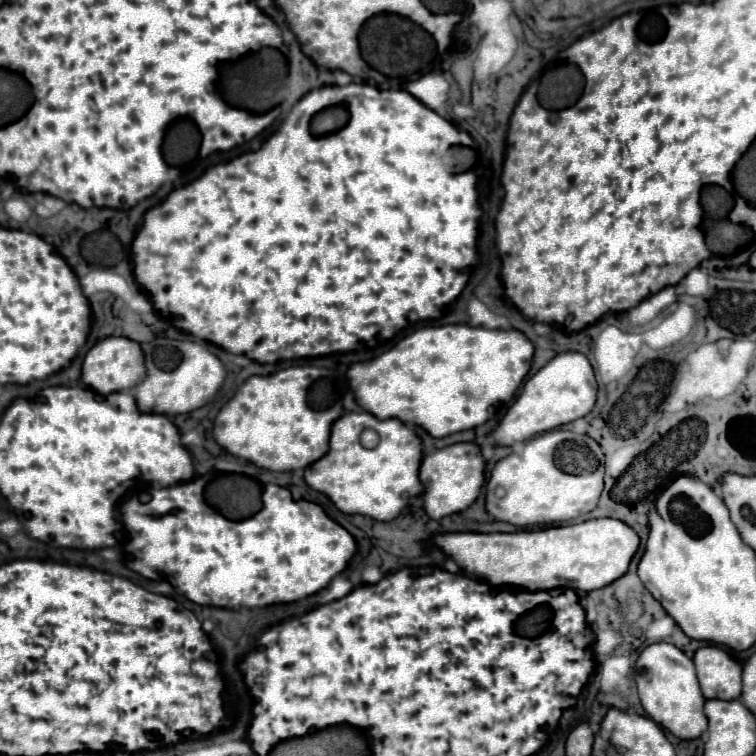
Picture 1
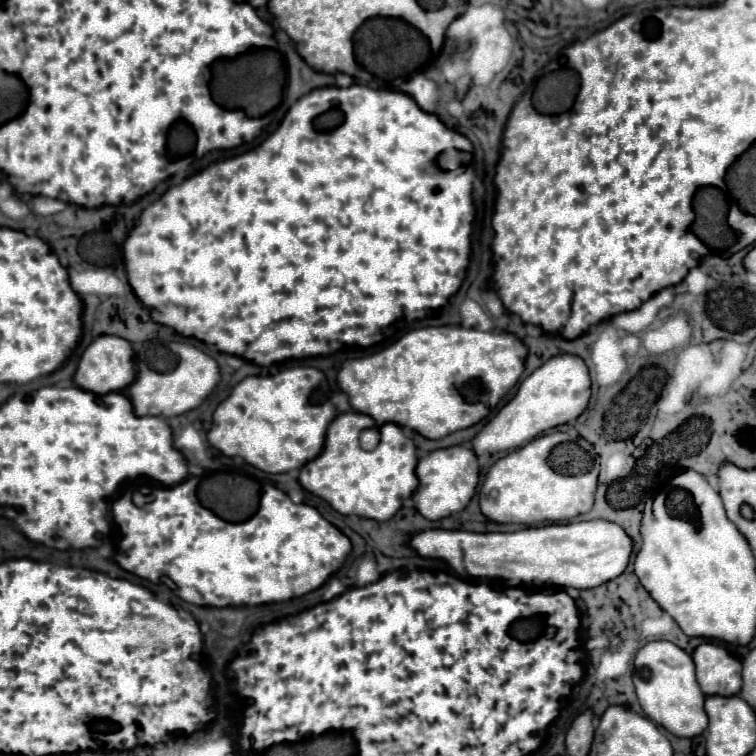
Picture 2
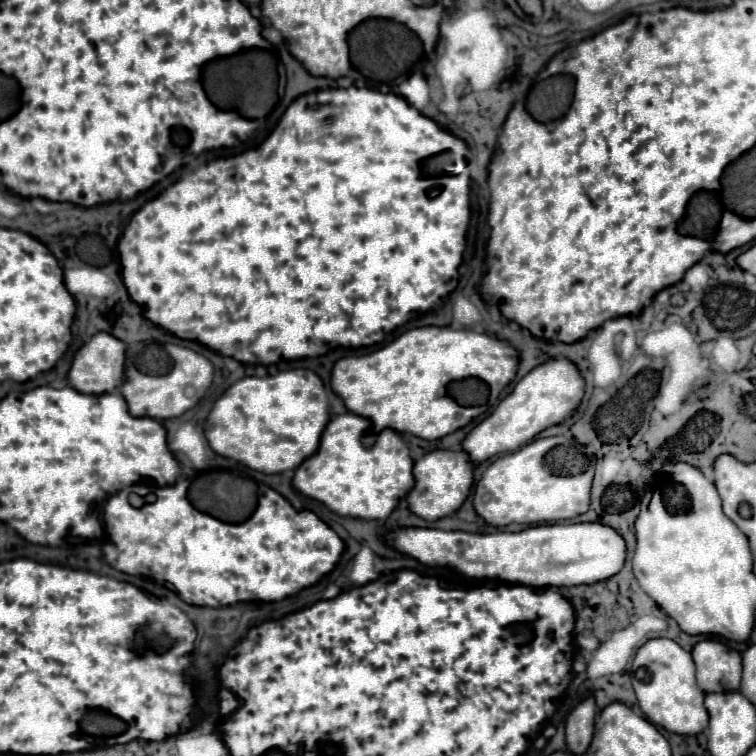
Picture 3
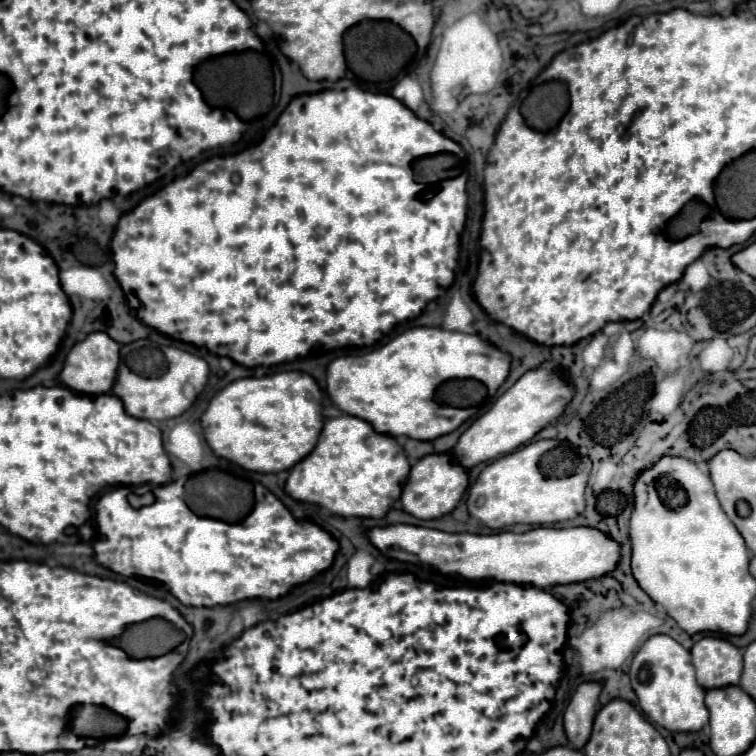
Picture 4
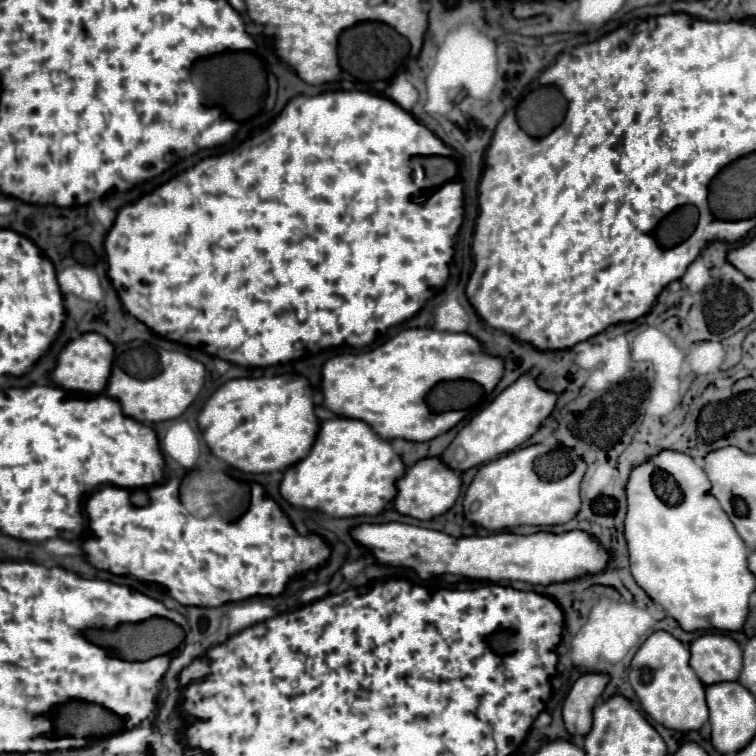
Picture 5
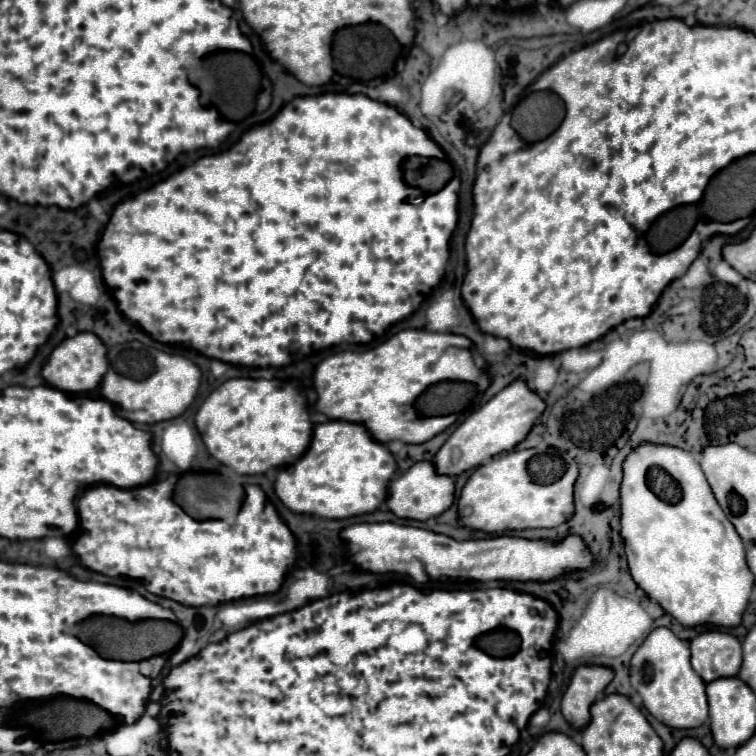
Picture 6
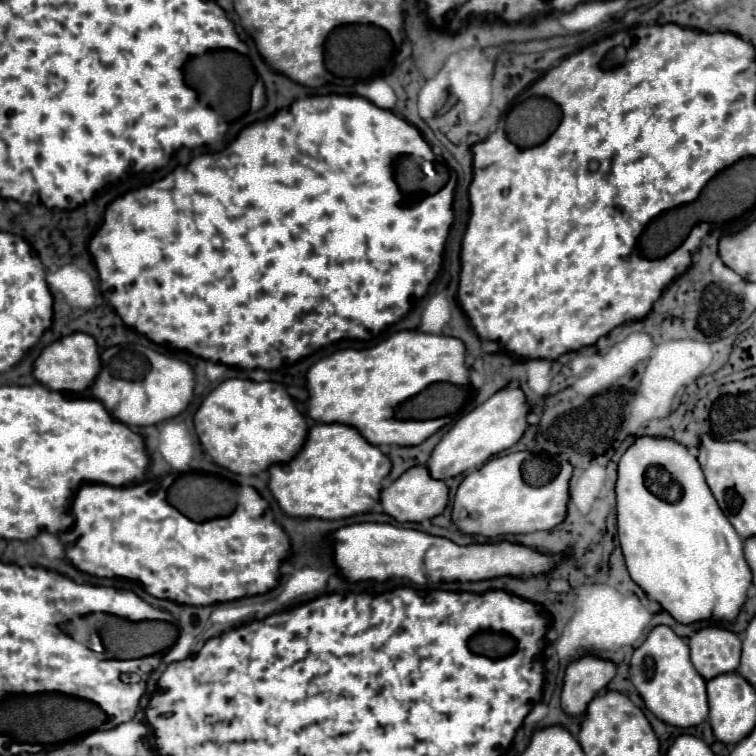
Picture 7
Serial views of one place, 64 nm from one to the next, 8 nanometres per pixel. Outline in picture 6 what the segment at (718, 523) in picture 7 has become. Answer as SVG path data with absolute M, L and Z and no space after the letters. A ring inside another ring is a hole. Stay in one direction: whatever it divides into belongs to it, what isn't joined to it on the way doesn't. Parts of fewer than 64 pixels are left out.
M642 444L624 462L620 496L622 538L634 582L684 628L709 624L720 628L738 626L754 588L754 576L744 560L744 542L712 496L710 484L696 458L682 448Z

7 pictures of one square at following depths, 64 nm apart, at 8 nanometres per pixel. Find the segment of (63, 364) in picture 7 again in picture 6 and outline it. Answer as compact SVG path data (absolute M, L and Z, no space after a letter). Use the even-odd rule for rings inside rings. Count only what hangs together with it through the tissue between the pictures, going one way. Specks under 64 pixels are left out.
M80 332L74 338L64 340L60 346L56 346L48 358L48 362L42 368L42 378L64 392L90 392L96 390L108 370L108 348L106 344L92 332Z

